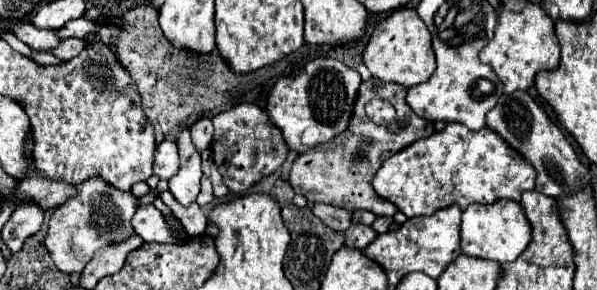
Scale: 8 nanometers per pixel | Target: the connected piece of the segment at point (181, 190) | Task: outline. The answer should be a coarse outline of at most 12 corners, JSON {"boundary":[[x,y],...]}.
{"boundary":[[189,127],[177,133],[179,173],[169,181],[177,203],[189,205],[199,195],[201,157]]}

